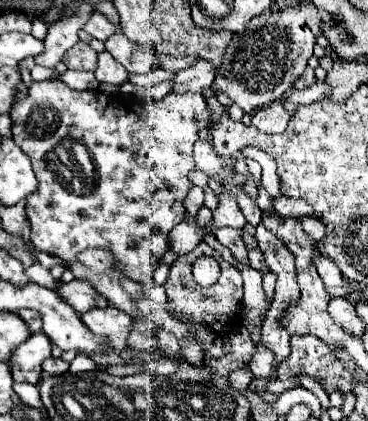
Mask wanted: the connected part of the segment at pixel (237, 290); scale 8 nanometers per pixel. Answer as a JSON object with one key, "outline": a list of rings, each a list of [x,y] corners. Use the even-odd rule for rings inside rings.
{"outline":[[[211,251],[209,255],[213,255],[221,267],[221,277],[217,279],[217,283],[209,285],[209,287],[199,287],[193,279],[193,275],[189,273],[189,267],[193,265],[195,259],[187,255],[181,255],[177,259],[177,263],[171,265],[171,271],[169,271],[169,279],[165,281],[165,291],[167,291],[167,297],[169,301],[175,303],[175,313],[179,315],[185,315],[193,321],[203,321],[207,323],[213,331],[217,333],[225,333],[233,327],[235,323],[235,317],[239,315],[239,305],[241,305],[241,299],[243,299],[243,281],[241,281],[241,273],[237,267],[233,267],[231,263],[227,263],[219,253]]]}

